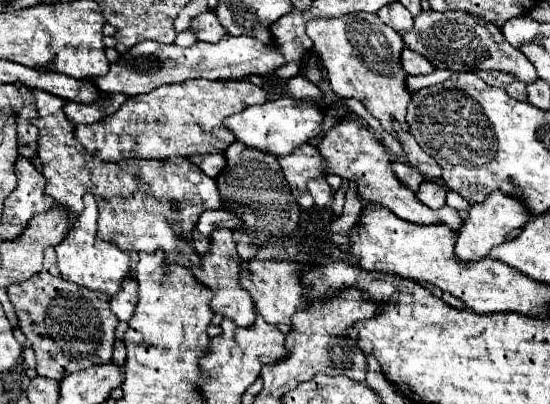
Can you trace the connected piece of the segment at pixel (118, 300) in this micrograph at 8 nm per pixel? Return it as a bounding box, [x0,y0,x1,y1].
[110,277,138,321]

